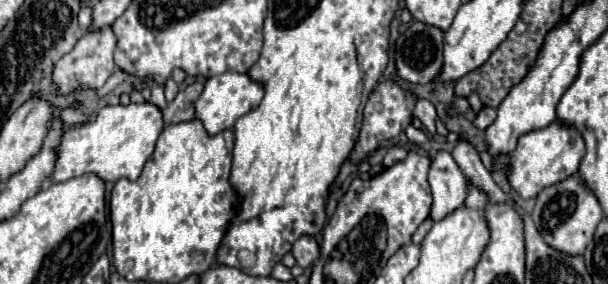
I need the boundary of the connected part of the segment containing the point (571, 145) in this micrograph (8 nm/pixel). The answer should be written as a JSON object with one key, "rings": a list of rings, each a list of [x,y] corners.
{"rings":[[[558,119],[554,123],[550,123],[548,127],[544,129],[538,129],[538,131],[530,131],[526,135],[522,135],[518,139],[518,147],[516,151],[510,155],[510,157],[500,157],[500,159],[494,159],[494,165],[498,169],[506,169],[506,165],[510,163],[510,173],[508,173],[508,181],[512,185],[514,191],[520,193],[520,197],[524,199],[530,199],[534,195],[538,195],[544,187],[550,187],[566,177],[570,177],[572,173],[578,171],[578,165],[584,157],[584,139],[582,135],[570,127],[570,125],[564,125],[560,123]]]}

